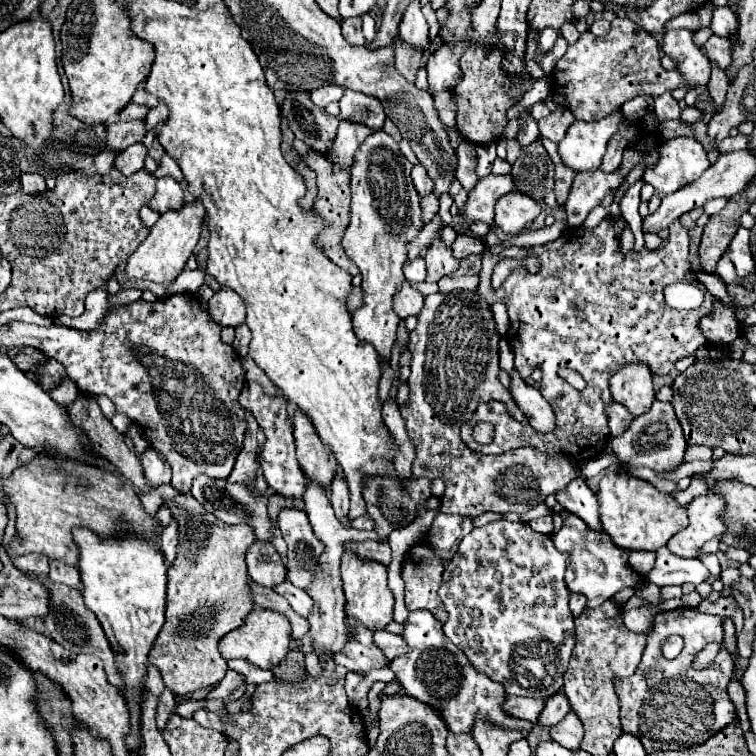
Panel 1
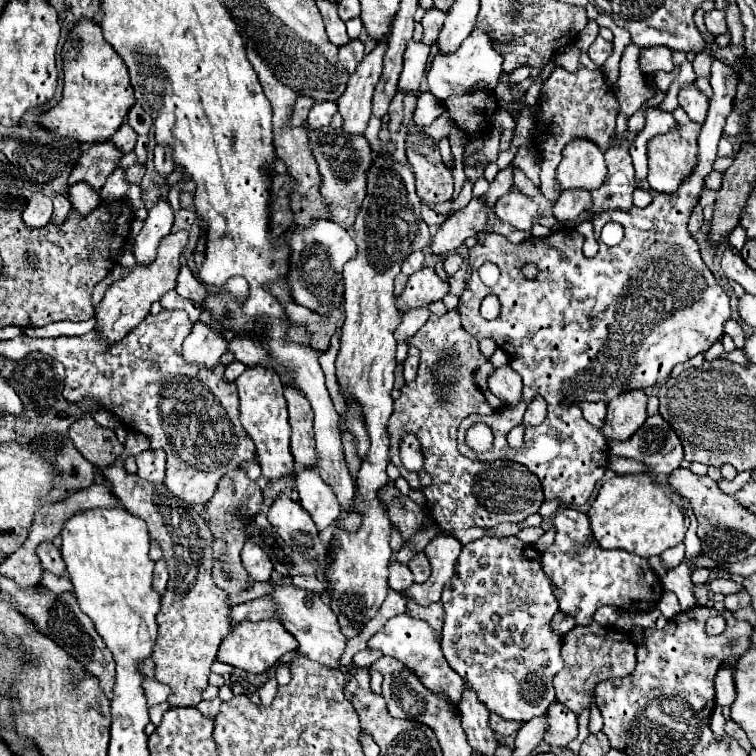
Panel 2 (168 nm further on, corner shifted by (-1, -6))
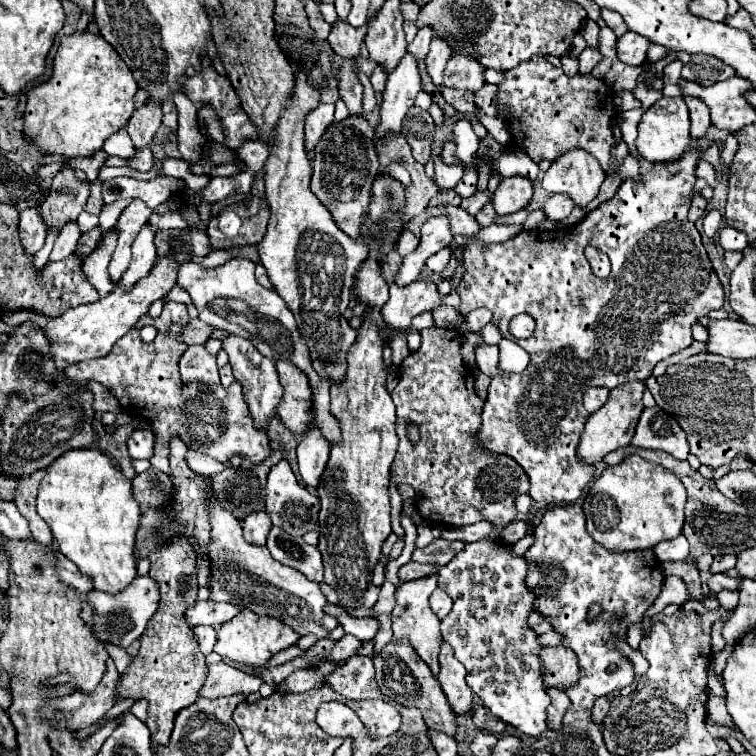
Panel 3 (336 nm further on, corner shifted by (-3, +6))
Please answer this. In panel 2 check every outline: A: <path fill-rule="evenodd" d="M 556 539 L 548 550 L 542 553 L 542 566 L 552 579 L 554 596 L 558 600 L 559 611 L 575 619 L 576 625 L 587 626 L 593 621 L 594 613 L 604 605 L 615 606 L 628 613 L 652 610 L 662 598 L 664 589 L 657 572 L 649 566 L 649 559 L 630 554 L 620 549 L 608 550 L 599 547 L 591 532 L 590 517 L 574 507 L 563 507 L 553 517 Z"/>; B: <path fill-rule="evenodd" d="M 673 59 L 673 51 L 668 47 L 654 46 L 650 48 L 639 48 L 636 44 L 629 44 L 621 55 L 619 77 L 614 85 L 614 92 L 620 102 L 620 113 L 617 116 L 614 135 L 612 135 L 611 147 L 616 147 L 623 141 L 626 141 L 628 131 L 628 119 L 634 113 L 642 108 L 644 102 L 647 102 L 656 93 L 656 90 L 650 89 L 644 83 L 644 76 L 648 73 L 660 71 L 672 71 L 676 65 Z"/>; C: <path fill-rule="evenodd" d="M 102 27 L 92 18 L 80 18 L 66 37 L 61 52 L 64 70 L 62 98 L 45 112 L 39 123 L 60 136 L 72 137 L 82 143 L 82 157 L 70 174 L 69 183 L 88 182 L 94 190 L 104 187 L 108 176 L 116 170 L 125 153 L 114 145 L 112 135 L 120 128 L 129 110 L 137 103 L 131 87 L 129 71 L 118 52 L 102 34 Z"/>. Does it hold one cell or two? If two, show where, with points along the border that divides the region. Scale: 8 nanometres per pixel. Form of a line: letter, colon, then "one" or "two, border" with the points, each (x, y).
A: one
B: two, border (641, 49), (638, 56), (638, 67), (645, 74)
C: two, border (110, 139), (96, 141), (82, 143)

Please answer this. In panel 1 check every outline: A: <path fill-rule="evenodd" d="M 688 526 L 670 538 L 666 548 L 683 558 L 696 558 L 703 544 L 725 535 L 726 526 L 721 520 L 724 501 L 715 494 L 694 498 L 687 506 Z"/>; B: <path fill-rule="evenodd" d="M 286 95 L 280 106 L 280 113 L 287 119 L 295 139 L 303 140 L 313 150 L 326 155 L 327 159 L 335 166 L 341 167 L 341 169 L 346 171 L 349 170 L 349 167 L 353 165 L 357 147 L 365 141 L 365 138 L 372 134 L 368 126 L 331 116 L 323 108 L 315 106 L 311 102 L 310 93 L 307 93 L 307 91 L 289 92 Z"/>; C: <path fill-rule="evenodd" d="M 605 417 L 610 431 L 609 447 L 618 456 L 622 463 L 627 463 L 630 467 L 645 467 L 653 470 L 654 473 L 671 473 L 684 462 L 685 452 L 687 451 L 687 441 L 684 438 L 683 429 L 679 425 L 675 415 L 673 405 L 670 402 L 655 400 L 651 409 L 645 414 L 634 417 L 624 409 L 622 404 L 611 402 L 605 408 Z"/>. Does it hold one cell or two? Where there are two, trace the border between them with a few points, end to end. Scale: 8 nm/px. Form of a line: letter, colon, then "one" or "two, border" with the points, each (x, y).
A: one
B: two, border (340, 119), (337, 122), (337, 129), (331, 149), (326, 155)
C: two, border (634, 417), (620, 433), (611, 436)

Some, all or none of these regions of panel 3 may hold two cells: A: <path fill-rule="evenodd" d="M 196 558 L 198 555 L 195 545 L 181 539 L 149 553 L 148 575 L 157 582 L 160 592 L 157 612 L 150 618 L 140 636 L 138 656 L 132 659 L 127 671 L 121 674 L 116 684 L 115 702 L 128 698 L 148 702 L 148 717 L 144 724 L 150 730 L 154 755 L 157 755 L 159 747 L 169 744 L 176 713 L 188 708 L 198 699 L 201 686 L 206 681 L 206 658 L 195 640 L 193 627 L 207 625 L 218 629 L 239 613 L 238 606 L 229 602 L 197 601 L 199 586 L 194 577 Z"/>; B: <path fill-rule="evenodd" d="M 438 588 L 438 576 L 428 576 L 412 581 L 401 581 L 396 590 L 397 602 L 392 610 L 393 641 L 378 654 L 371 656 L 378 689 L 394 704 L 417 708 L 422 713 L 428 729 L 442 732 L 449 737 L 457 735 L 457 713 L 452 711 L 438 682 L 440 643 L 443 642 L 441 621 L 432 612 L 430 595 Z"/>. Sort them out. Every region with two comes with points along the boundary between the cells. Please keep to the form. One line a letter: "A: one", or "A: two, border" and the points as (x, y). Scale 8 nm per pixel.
A: two, border (197, 601), (194, 601), (183, 613), (184, 620), (192, 627)
B: two, border (393, 641), (397, 639), (406, 640), (436, 677)

